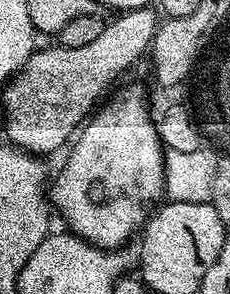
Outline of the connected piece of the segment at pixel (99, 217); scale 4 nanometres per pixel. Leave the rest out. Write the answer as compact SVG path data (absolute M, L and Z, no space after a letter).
M128 85L125 89L119 89L111 94L112 101L105 100L91 114L87 124L79 130L78 136L67 150L68 158L65 159L60 174L57 177L55 174L50 185L51 208L55 212L57 209L64 216L64 221L68 224L65 226L83 241L88 241L100 249L118 249L122 245L129 244L137 236L141 226L147 222L154 206L165 196L166 150L160 144L154 113L148 110L148 101L138 86Z

